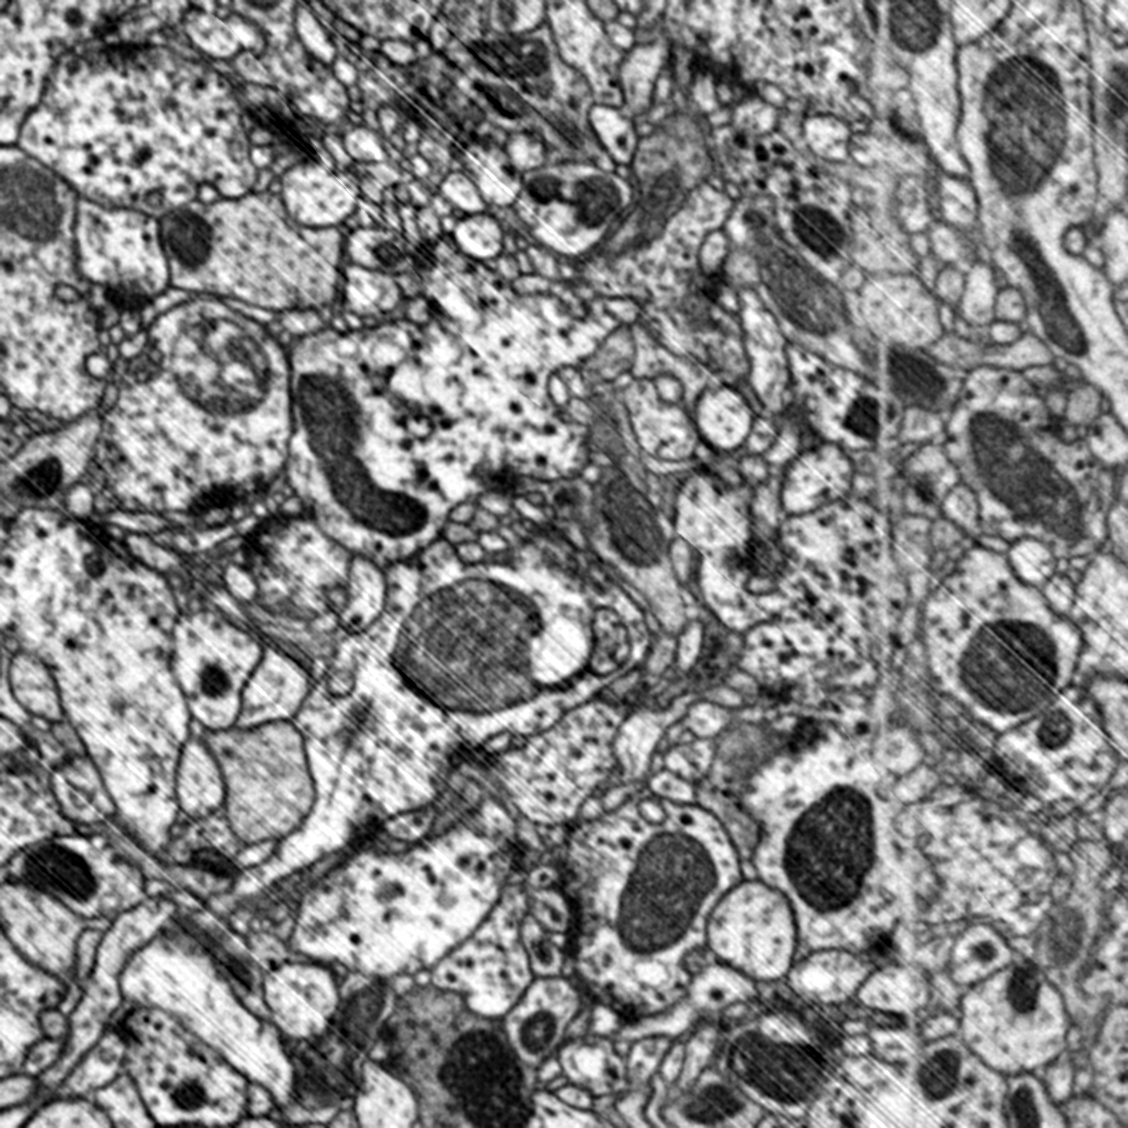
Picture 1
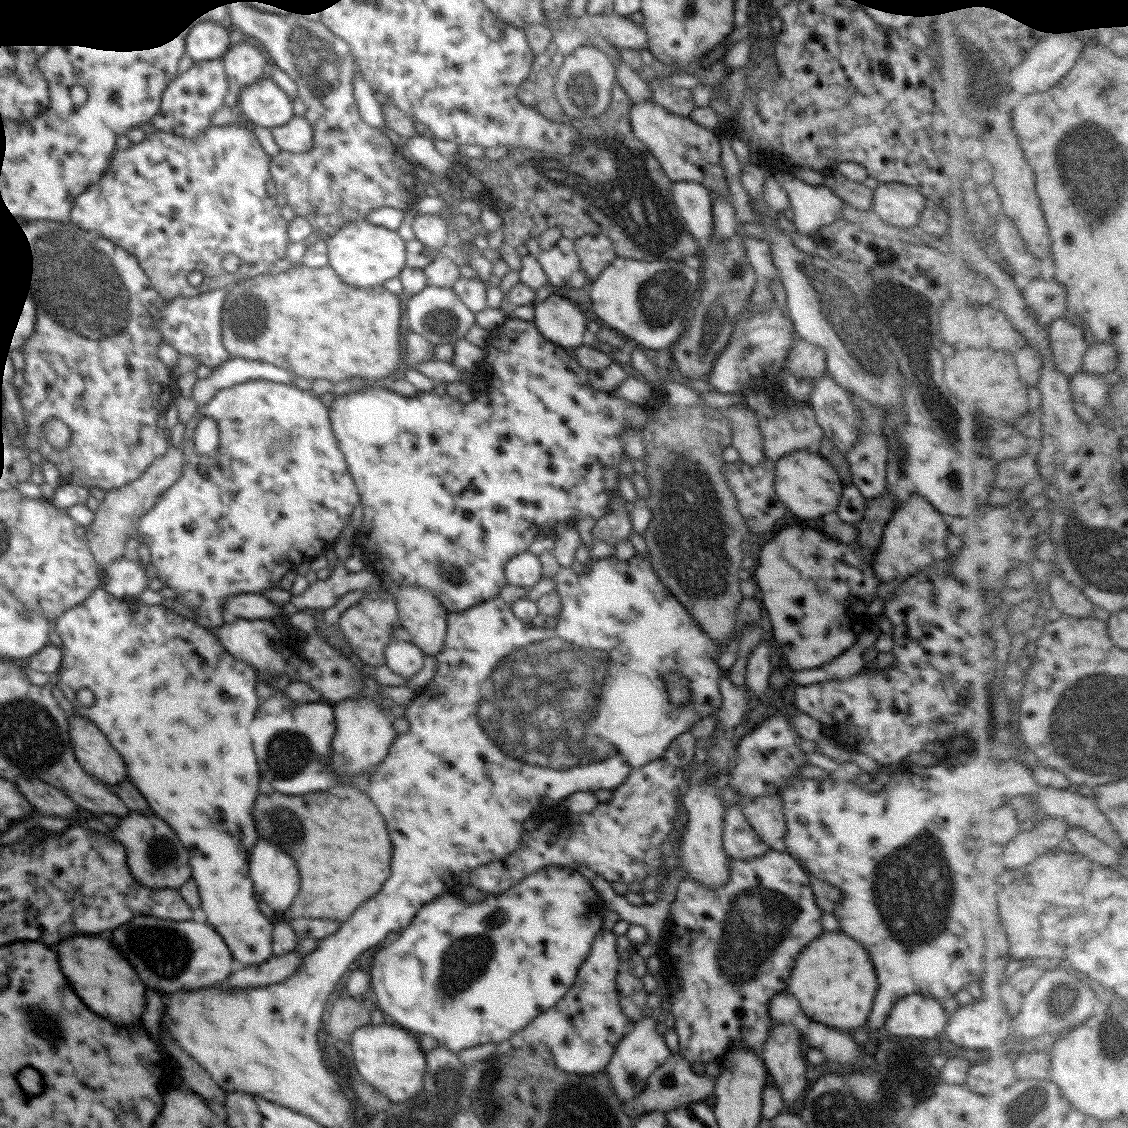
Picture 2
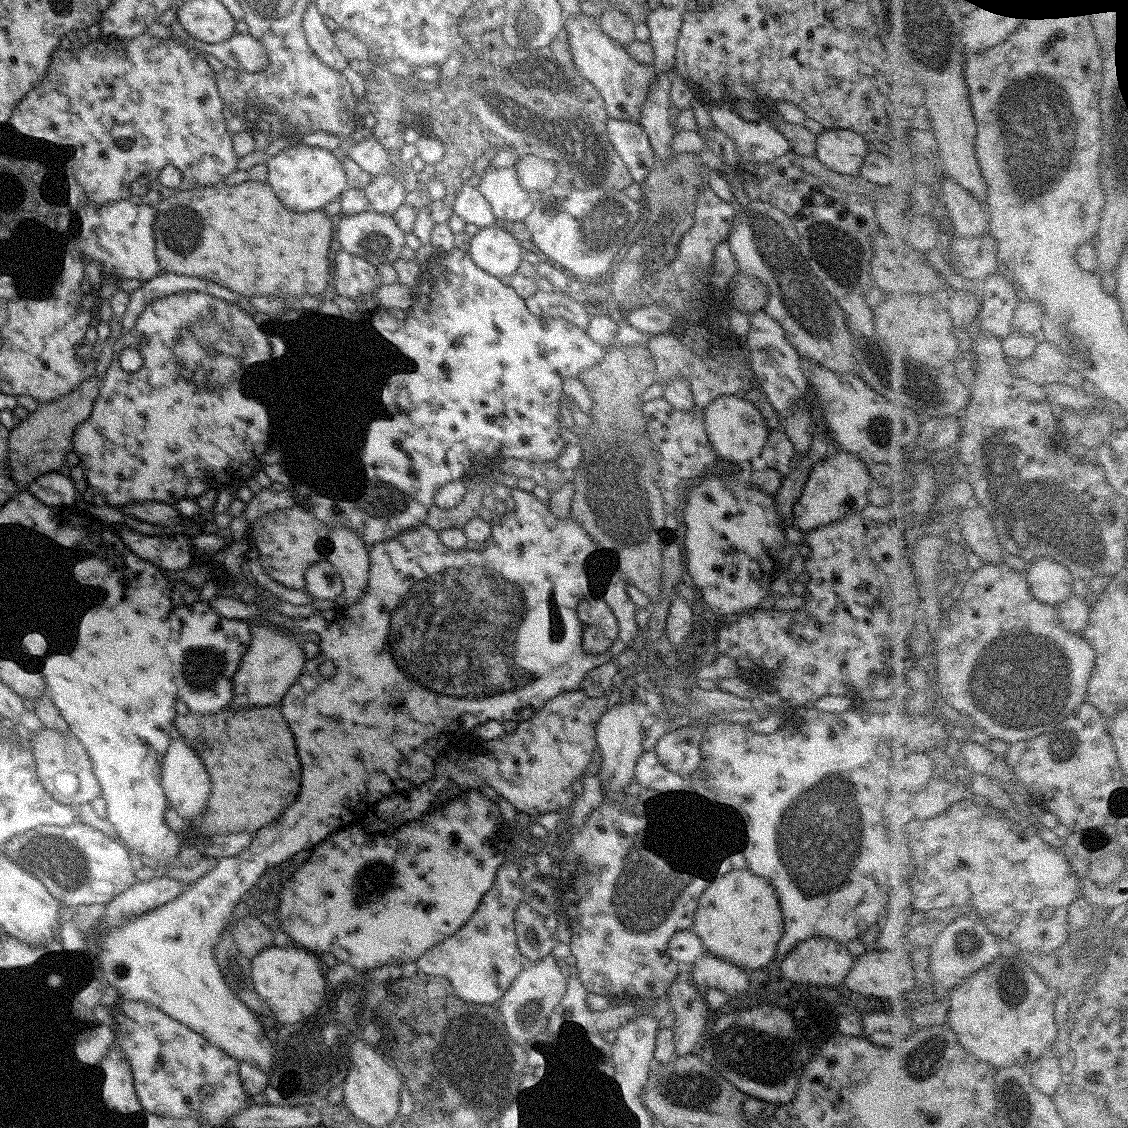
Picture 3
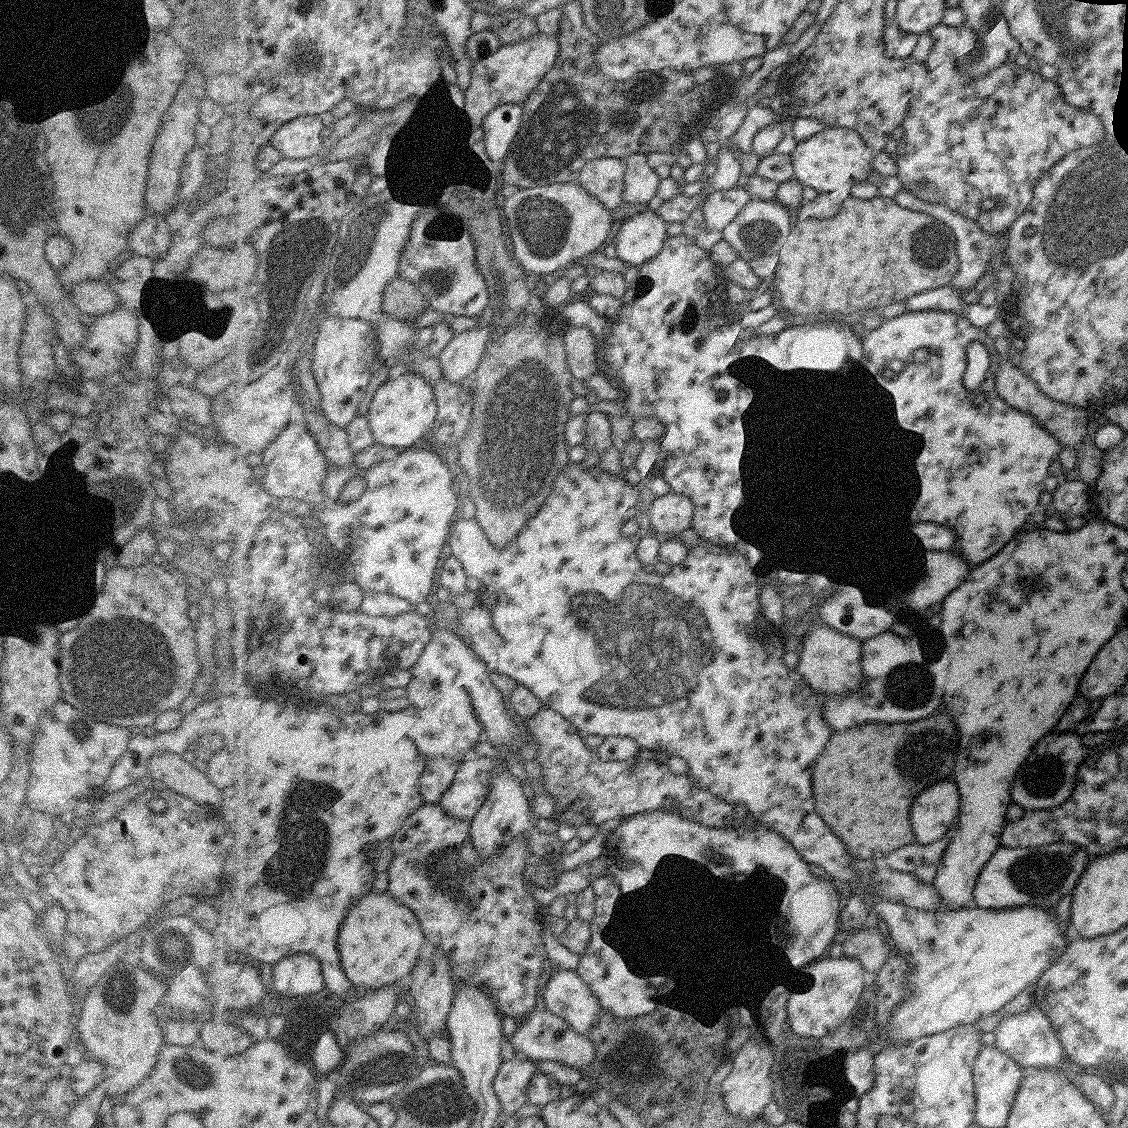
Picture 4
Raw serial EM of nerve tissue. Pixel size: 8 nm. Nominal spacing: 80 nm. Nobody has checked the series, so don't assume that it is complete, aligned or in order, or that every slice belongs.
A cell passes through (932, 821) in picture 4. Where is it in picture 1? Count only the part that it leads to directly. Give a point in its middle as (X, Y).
(200, 784)

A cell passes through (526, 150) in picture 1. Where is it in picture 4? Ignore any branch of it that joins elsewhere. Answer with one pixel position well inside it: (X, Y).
(603, 178)

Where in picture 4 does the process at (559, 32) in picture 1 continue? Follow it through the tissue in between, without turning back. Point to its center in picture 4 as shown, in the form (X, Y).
(508, 76)

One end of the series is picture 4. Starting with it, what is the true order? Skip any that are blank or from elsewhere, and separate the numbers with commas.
4, 2, 3, 1

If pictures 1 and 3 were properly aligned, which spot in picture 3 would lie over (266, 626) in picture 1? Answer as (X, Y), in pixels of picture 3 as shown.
(252, 611)

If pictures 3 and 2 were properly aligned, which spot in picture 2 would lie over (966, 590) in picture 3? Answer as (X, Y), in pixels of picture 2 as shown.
(1045, 637)

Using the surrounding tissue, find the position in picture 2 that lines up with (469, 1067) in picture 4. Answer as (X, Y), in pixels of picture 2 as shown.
(749, 1117)

